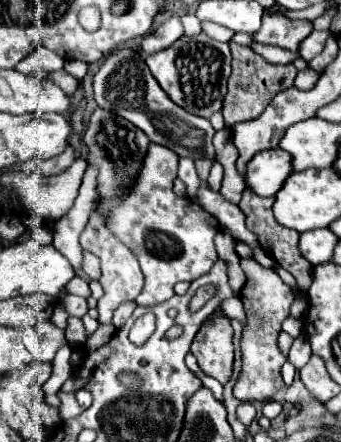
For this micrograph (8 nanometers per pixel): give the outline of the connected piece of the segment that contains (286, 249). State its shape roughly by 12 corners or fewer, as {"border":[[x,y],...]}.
{"border":[[245,189],[239,203],[263,251],[287,269],[301,291],[311,265],[299,233],[277,225],[273,199]]}

